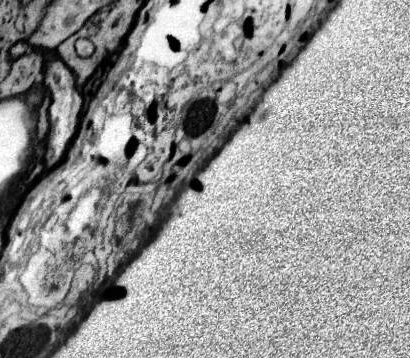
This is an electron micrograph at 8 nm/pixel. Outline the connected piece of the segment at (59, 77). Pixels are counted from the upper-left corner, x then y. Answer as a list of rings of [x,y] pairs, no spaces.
[[[51,52],[45,56],[45,66],[43,66],[43,74],[45,74],[45,80],[43,84],[47,88],[51,88],[51,96],[53,96],[53,102],[51,102],[51,108],[49,108],[49,120],[51,120],[51,130],[49,130],[49,136],[47,136],[47,148],[45,148],[45,166],[47,170],[51,170],[53,166],[57,166],[69,146],[69,142],[73,140],[75,132],[77,132],[77,124],[79,124],[79,114],[81,114],[81,108],[83,108],[83,98],[75,86],[75,78],[73,78],[73,72]]]

